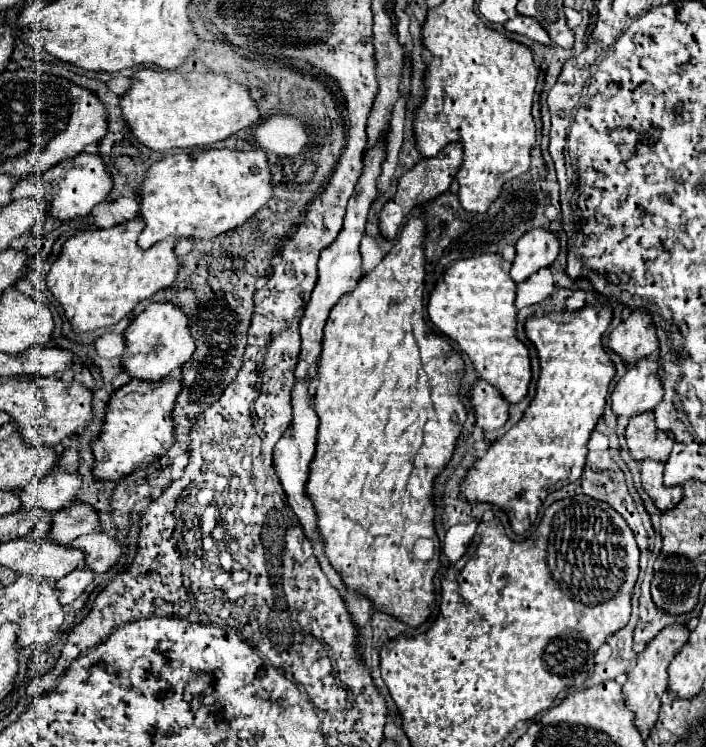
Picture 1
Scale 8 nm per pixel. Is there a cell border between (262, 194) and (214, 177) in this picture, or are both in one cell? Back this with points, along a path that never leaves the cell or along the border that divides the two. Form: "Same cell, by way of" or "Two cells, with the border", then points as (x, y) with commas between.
Same cell, by way of (238, 178)

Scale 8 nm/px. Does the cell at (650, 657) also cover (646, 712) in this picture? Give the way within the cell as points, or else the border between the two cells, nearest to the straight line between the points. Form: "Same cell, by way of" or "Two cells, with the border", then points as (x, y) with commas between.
Same cell, by way of (646, 682), (642, 704)

